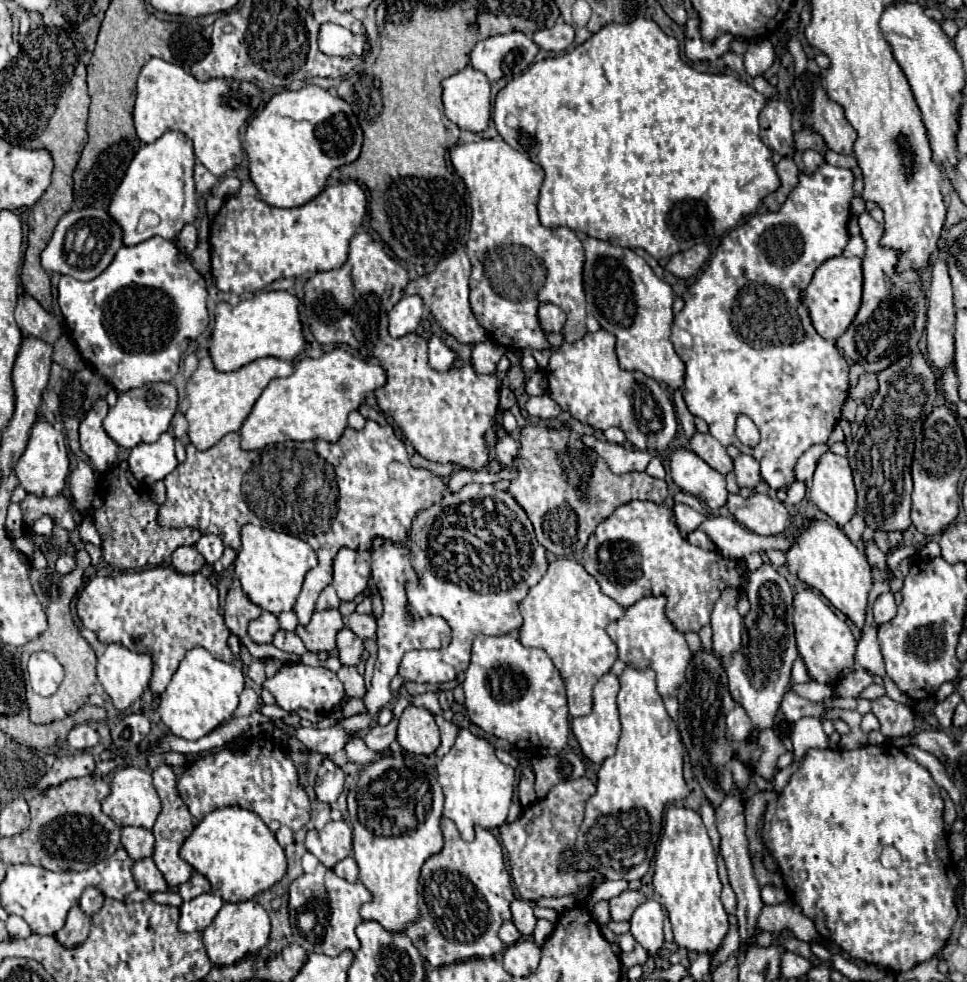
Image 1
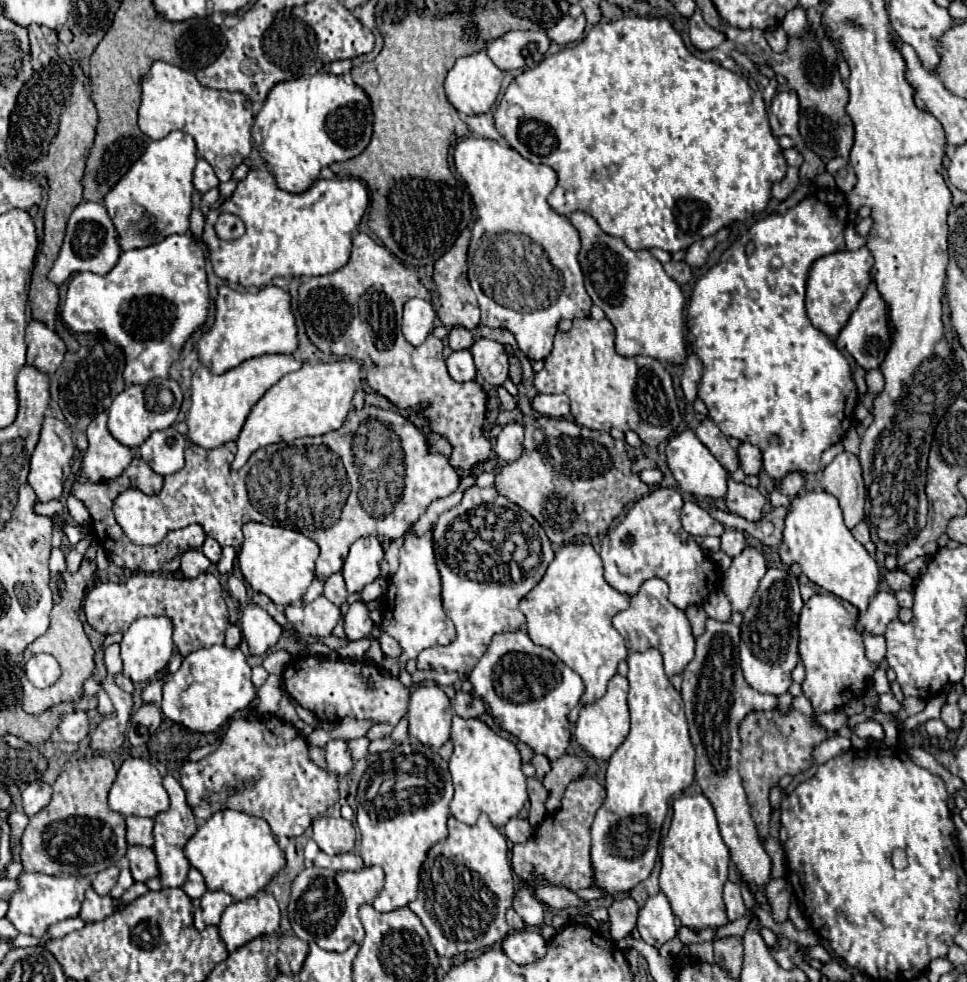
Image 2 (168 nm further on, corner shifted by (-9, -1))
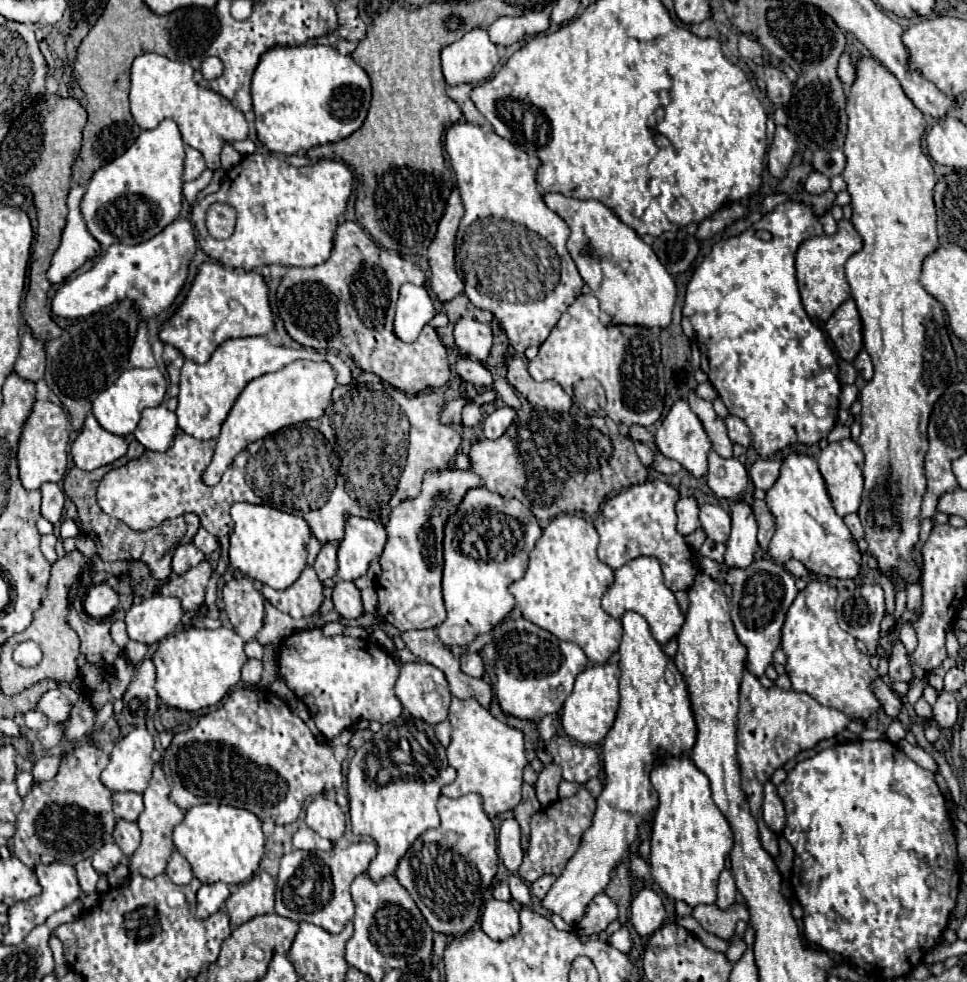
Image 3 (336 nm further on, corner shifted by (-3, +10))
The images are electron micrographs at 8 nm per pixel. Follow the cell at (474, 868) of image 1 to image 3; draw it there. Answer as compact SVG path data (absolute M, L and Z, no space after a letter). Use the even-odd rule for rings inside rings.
M481 796L439 798L441 826L423 832L395 868L397 880L411 894L435 932L457 936L473 928L481 916L481 904L497 872L497 836L481 808Z

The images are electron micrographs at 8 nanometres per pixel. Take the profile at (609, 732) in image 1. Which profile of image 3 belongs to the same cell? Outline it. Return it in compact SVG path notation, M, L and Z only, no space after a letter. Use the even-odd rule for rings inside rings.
M589 664L575 680L571 696L561 710L561 726L579 744L599 744L613 726L619 706L619 668L617 664Z

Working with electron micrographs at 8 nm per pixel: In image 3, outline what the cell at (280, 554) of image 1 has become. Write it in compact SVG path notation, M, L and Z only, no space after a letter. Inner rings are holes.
M235 502L231 506L231 518L235 520L229 546L231 566L275 590L289 588L289 584L293 584L305 568L307 542L311 538L309 524L299 516L275 510L271 506L247 502Z

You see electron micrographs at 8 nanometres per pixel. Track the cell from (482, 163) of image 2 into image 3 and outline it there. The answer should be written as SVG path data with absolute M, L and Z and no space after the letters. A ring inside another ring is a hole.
M471 122L453 124L447 130L445 148L451 168L457 174L457 186L465 206L465 216L457 232L455 254L463 264L461 270L465 284L473 288L467 290L467 294L473 306L493 312L493 316L501 322L501 328L507 332L513 350L523 354L529 346L541 346L545 342L561 314L581 294L583 280L565 248L569 226L563 218L547 208L539 190L535 188L535 172L541 166L541 160L535 156L515 148L494 131L487 132Z

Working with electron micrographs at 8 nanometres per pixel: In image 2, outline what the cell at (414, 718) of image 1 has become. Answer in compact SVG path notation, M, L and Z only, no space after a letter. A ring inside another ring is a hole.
M419 685L409 699L409 737L429 749L439 749L451 735L453 709L439 685Z

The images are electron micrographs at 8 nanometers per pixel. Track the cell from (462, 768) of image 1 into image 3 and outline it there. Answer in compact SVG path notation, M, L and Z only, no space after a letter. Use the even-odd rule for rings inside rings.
M453 698L449 708L449 722L453 726L453 734L447 748L447 758L449 764L453 764L457 770L457 778L443 786L441 792L449 798L459 798L471 792L481 794L483 810L487 816L497 816L513 810L521 802L523 770L527 766L523 732L499 722L475 698Z

